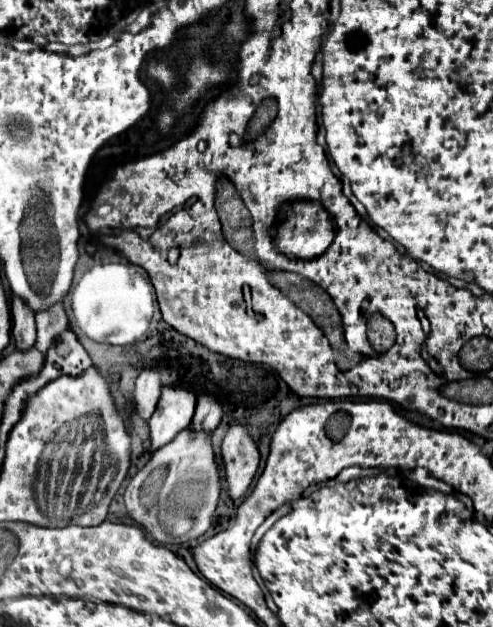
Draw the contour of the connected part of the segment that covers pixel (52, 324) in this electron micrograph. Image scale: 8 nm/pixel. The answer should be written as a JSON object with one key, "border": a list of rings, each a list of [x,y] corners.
{"border":[[[63,303],[49,307],[49,311],[39,311],[37,319],[37,343],[35,347],[47,355],[49,347],[57,341],[57,337],[67,329],[67,315],[63,311]]]}

